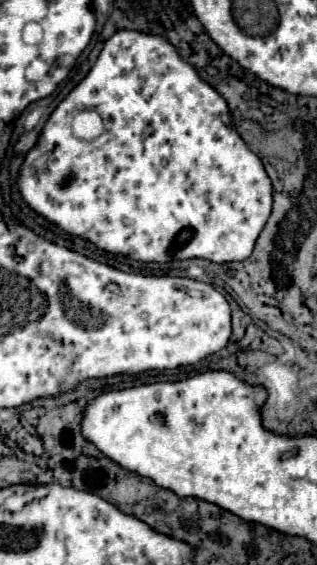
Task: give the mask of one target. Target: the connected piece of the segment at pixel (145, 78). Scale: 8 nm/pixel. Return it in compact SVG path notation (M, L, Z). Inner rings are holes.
M132 29L116 31L104 43L104 49L98 55L98 61L94 63L90 73L54 109L48 123L44 125L42 137L38 139L36 147L26 155L24 165L20 169L20 179L18 179L20 193L26 199L26 203L36 213L44 215L48 221L60 225L64 231L68 231L72 235L80 235L80 237L88 239L94 245L98 245L100 249L106 249L106 251L116 253L116 255L126 255L126 257L146 261L146 263L150 263L150 261L168 263L168 261L174 261L174 259L192 259L192 257L208 259L208 261L214 261L214 263L242 261L252 253L254 241L258 239L258 235L260 235L260 231L262 231L262 227L264 227L264 223L270 215L272 185L270 185L270 179L268 179L268 175L262 167L262 161L248 149L248 145L236 133L234 125L228 123L228 117L230 117L230 111L228 111L228 105L224 103L224 97L200 79L198 71L178 55L176 47L168 39L164 39L160 35L148 35L148 33L132 31ZM86 109L96 111L104 119L104 125L106 125L106 131L100 137L96 137L94 141L82 141L82 139L76 139L72 135L74 115L78 115L80 111L86 111Z

